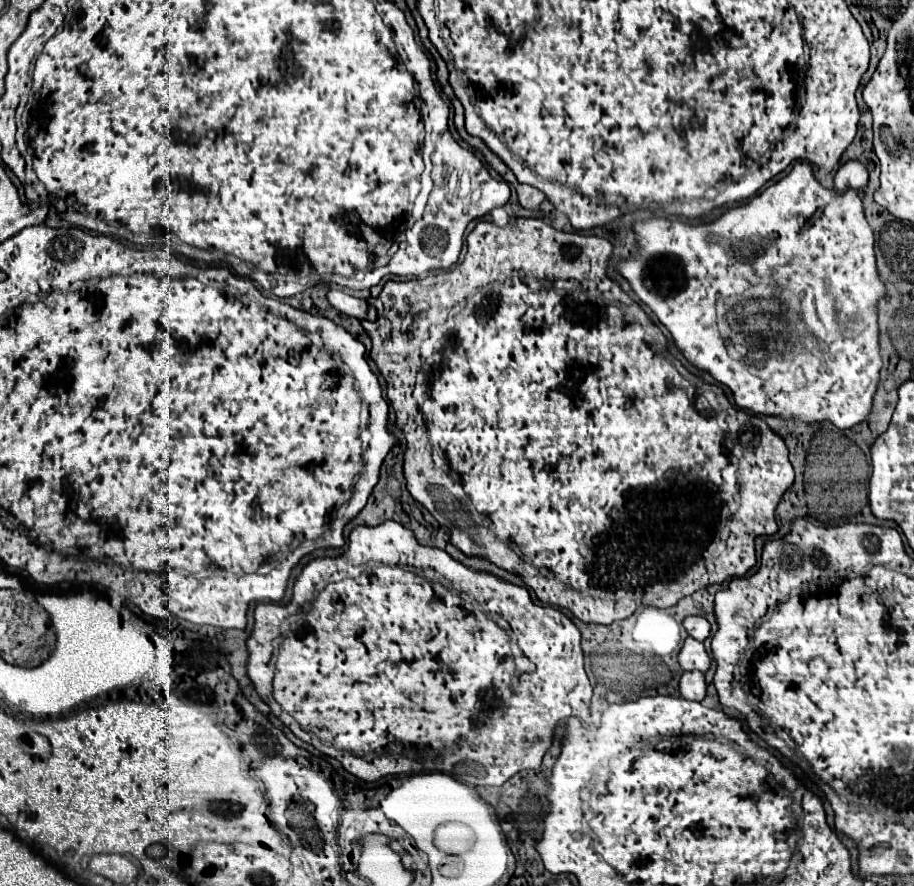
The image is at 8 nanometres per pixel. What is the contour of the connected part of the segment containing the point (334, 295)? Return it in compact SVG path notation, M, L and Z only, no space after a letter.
M331 289L329 291L329 301L335 309L339 309L343 315L355 317L355 319L367 319L367 321L375 321L377 319L377 311L375 307L371 307L365 299L357 299L353 295L347 295L345 291L339 289Z

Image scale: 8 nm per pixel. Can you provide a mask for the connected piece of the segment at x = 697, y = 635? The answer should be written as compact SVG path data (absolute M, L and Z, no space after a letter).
M687 617L685 621L683 621L683 625L685 625L685 629L687 629L687 633L693 637L693 639L697 639L697 641L705 641L707 637L709 637L709 633L711 633L711 625L709 625L709 621L707 619L703 619L703 617Z

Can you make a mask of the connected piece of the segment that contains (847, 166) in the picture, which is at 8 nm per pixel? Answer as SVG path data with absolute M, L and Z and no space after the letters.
M851 159L851 161L843 163L839 167L839 171L835 173L837 191L859 189L863 185L867 185L867 167L861 161L857 161L857 159Z

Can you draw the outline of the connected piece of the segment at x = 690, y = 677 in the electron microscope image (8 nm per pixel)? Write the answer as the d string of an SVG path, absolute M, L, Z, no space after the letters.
M687 671L679 683L681 697L689 701L703 701L705 697L705 673L703 671Z

